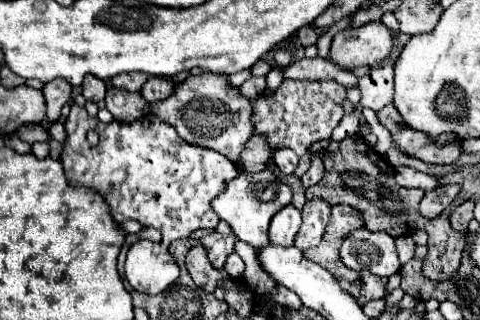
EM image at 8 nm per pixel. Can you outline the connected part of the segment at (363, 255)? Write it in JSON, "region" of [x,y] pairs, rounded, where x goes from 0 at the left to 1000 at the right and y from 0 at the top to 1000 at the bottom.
{"region":[[[758,709],[713,747],[708,809],[738,847],[767,841],[792,866],[813,866],[833,847],[821,747],[808,728],[775,728]]]}

